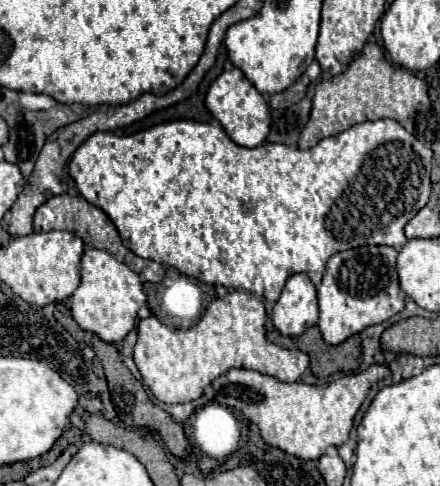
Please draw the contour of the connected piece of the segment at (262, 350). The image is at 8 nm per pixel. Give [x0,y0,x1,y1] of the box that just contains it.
[134,291,310,403]

